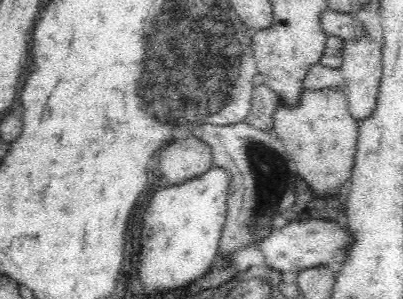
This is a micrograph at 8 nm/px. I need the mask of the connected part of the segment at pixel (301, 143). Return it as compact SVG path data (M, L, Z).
M338 87L302 90L298 106L288 106L278 100L272 113L272 133L284 143L294 159L295 167L308 186L328 196L342 182L348 184L357 149L358 125L348 110L348 95Z

